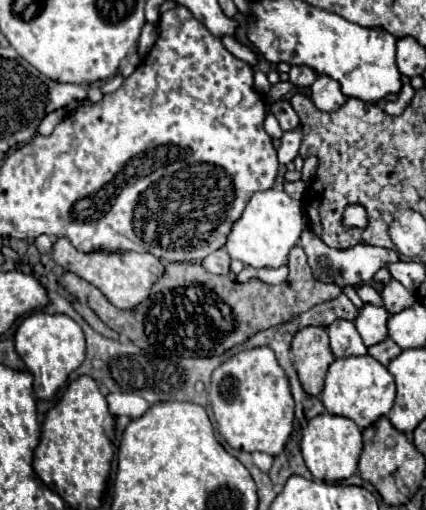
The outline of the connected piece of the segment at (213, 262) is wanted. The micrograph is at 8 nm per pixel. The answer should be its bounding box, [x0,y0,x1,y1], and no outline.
[204,248,230,276]

